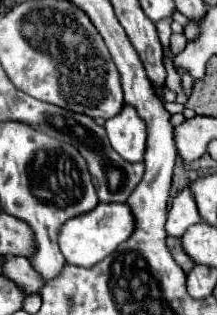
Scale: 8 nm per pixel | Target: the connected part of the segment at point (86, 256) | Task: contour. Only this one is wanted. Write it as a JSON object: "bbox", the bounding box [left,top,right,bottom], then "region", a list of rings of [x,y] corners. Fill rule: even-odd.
{"bbox":[58,203,134,267],"region":[[[100,203],[90,213],[66,221],[66,225],[62,225],[62,235],[58,235],[58,245],[70,265],[90,267],[114,253],[122,241],[128,241],[134,233],[134,225],[134,213],[128,203]]]}

